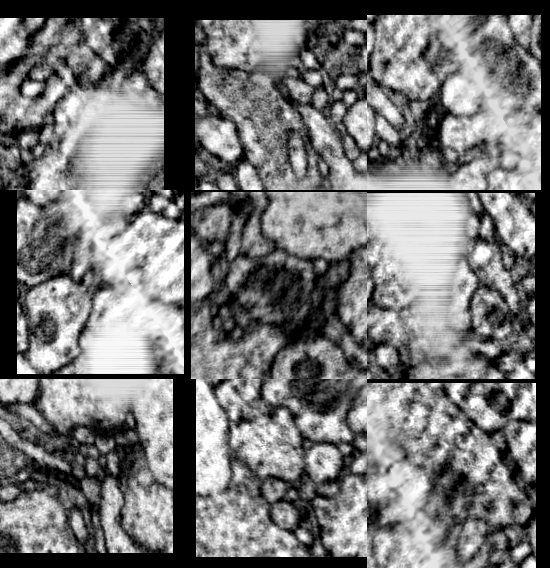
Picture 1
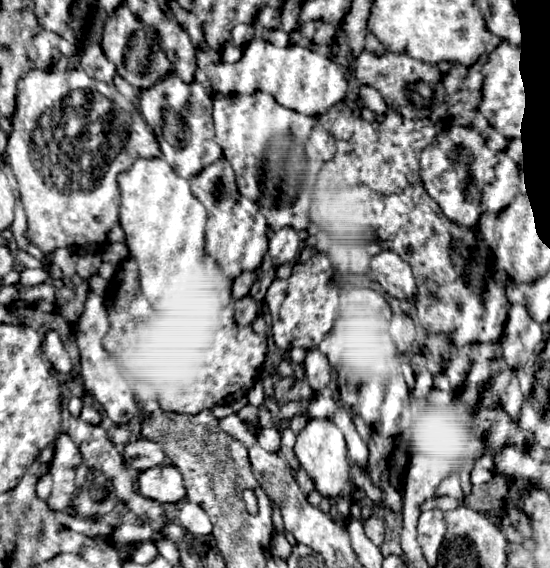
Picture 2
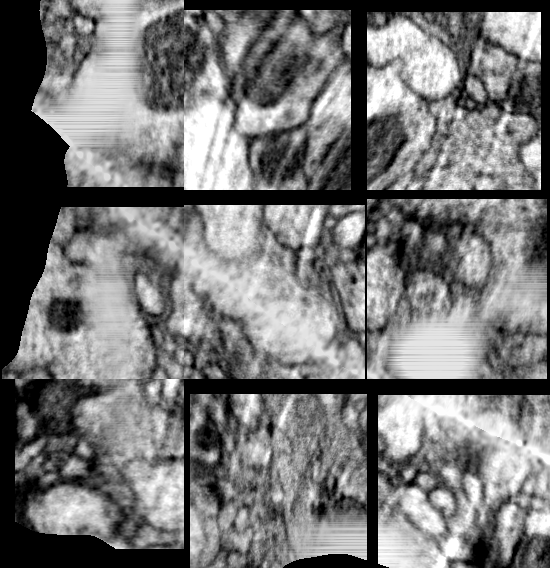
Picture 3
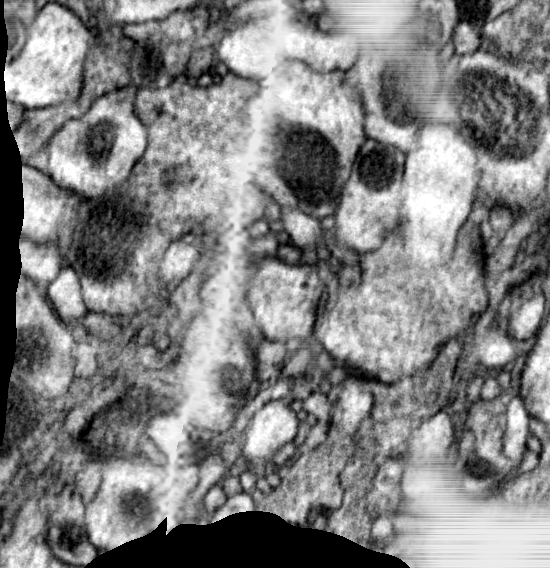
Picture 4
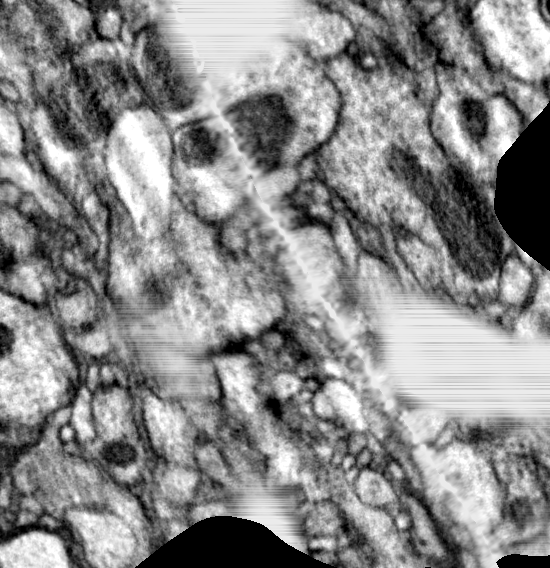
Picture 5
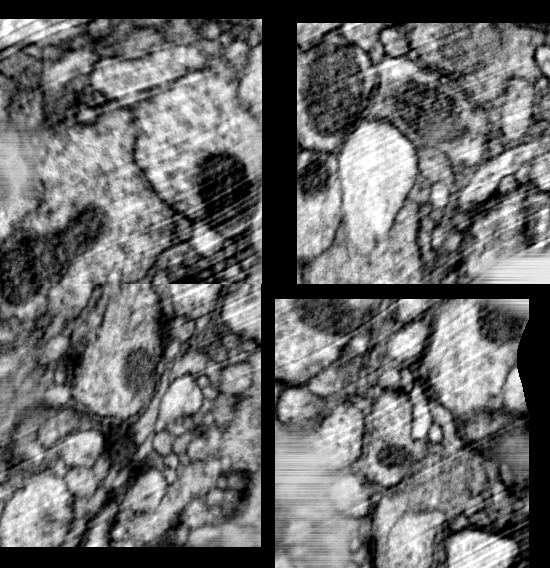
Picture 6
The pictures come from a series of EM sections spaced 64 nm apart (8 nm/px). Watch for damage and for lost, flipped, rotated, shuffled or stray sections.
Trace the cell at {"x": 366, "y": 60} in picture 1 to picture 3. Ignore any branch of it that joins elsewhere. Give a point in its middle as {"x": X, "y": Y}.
{"x": 382, "y": 349}

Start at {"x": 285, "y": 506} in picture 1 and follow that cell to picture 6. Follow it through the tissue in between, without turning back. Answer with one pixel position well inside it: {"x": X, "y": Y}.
{"x": 256, "y": 275}

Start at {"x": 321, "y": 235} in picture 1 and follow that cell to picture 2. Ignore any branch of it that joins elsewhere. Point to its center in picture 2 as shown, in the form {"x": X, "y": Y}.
{"x": 417, "y": 9}

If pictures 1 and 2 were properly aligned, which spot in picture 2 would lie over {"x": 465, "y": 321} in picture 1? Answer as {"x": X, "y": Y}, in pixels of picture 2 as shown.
{"x": 69, "y": 502}

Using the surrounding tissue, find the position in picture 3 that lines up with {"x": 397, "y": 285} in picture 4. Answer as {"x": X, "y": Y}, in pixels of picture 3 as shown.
{"x": 259, "y": 274}

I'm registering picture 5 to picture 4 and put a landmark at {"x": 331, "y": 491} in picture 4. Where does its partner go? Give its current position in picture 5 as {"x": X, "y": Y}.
{"x": 277, "y": 473}

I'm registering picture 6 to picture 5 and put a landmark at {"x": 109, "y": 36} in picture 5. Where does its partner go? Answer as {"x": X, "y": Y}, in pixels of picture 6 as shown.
{"x": 396, "y": 55}

